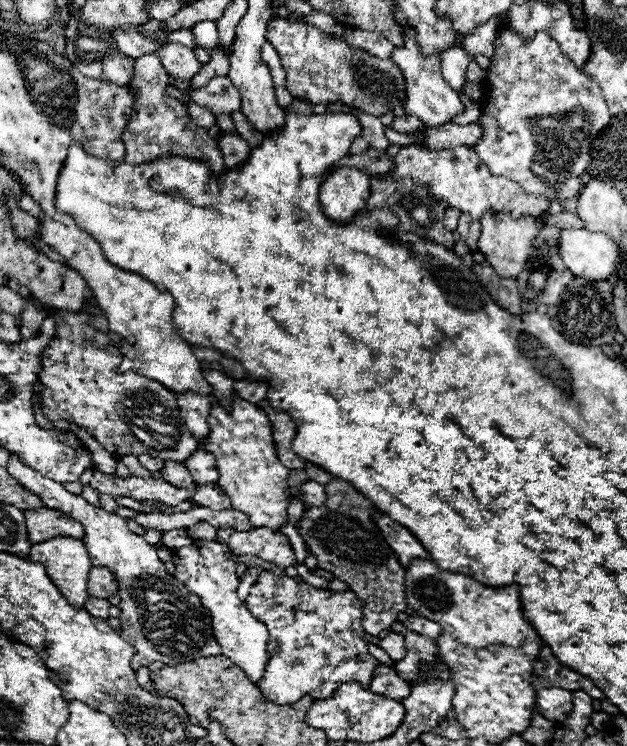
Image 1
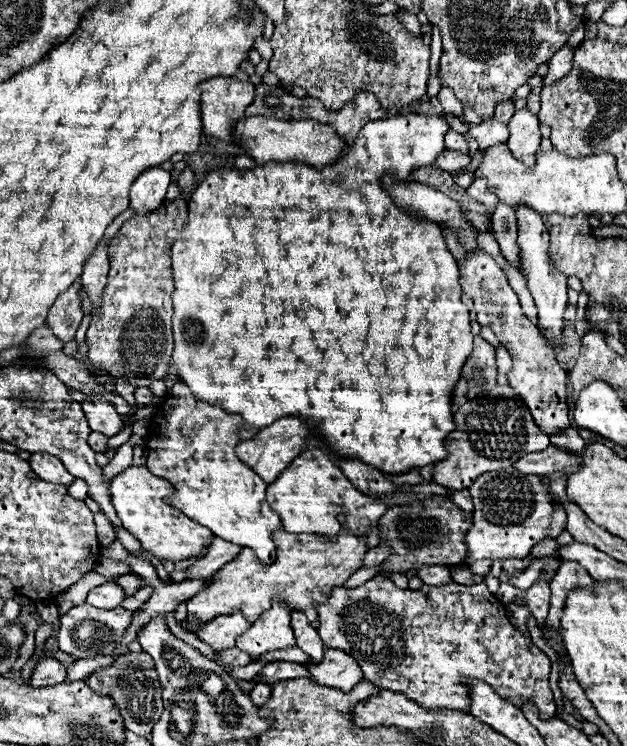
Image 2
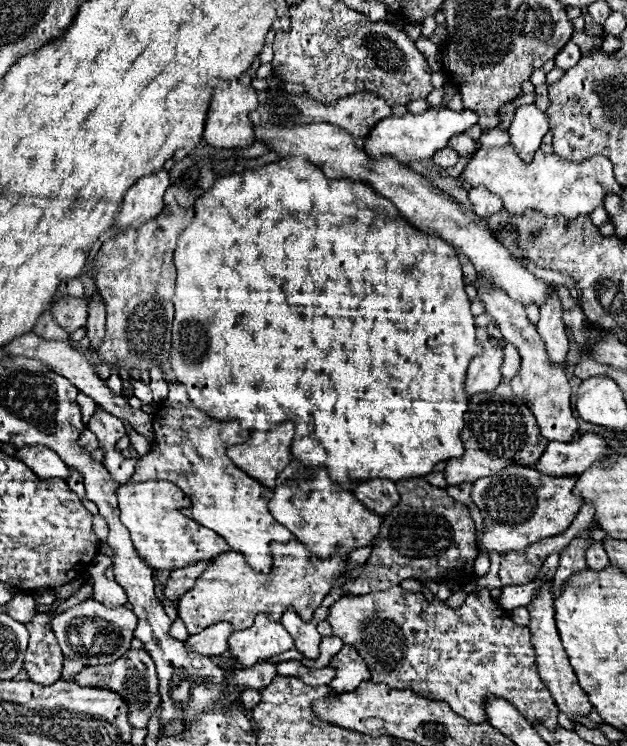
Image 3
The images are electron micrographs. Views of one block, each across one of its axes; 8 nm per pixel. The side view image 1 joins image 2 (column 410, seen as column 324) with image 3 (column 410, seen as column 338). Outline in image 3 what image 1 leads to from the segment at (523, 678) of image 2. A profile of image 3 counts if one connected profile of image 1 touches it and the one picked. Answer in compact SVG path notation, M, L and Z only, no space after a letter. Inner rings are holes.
M392 586L384 592L370 592L366 596L340 598L326 618L332 624L334 636L340 636L344 644L352 644L358 648L360 656L368 662L372 670L374 682L384 682L392 688L410 686L416 694L428 700L448 702L450 708L464 716L470 722L486 722L486 698L502 698L518 708L518 712L530 722L542 722L548 730L558 726L558 706L554 704L550 692L542 684L536 672L536 654L530 646L530 630L528 626L516 624L506 616L506 612L492 602L488 590L478 590L466 598L466 602L452 610L444 602L428 602L424 594L414 594L402 590L400 586Z

